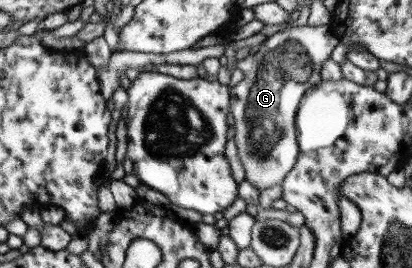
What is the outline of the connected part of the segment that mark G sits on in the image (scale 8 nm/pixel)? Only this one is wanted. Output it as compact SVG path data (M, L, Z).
M333 24L320 25L315 28L308 25L285 27L267 37L245 59L236 62L237 68L243 73L243 78L230 88L229 99L229 112L234 120L232 128L237 147L236 155L244 169L244 178L251 185L255 185L259 192L282 182L285 174L296 164L299 151L294 125L295 112L303 94L322 81L321 64L330 58L331 50L339 42L333 29Z

